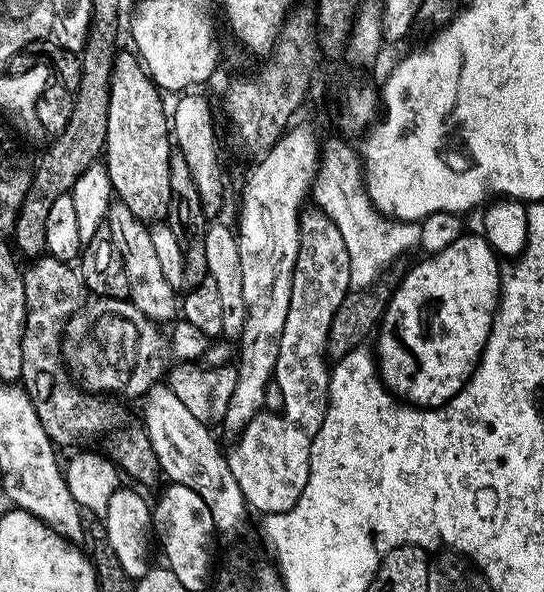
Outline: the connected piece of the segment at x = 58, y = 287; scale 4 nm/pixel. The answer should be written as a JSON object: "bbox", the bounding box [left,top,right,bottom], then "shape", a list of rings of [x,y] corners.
{"bbox":[17,250,171,505],"shape":[[[53,250],[33,256],[23,264],[25,264],[24,267],[18,268],[19,284],[23,286],[23,312],[19,318],[19,336],[17,337],[17,349],[19,350],[18,386],[23,387],[24,396],[22,395],[22,398],[37,417],[41,429],[45,429],[48,439],[52,441],[72,439],[75,443],[85,443],[81,445],[93,447],[93,453],[98,459],[105,460],[122,474],[124,471],[127,474],[124,476],[130,482],[136,483],[153,505],[160,504],[170,490],[171,482],[167,476],[165,465],[157,453],[157,445],[153,445],[153,441],[149,437],[149,429],[139,416],[137,399],[119,392],[89,389],[80,377],[74,375],[73,369],[63,359],[60,348],[57,346],[55,319],[62,320],[68,314],[67,291],[73,290],[78,283],[81,283],[80,264],[61,257]]]}

